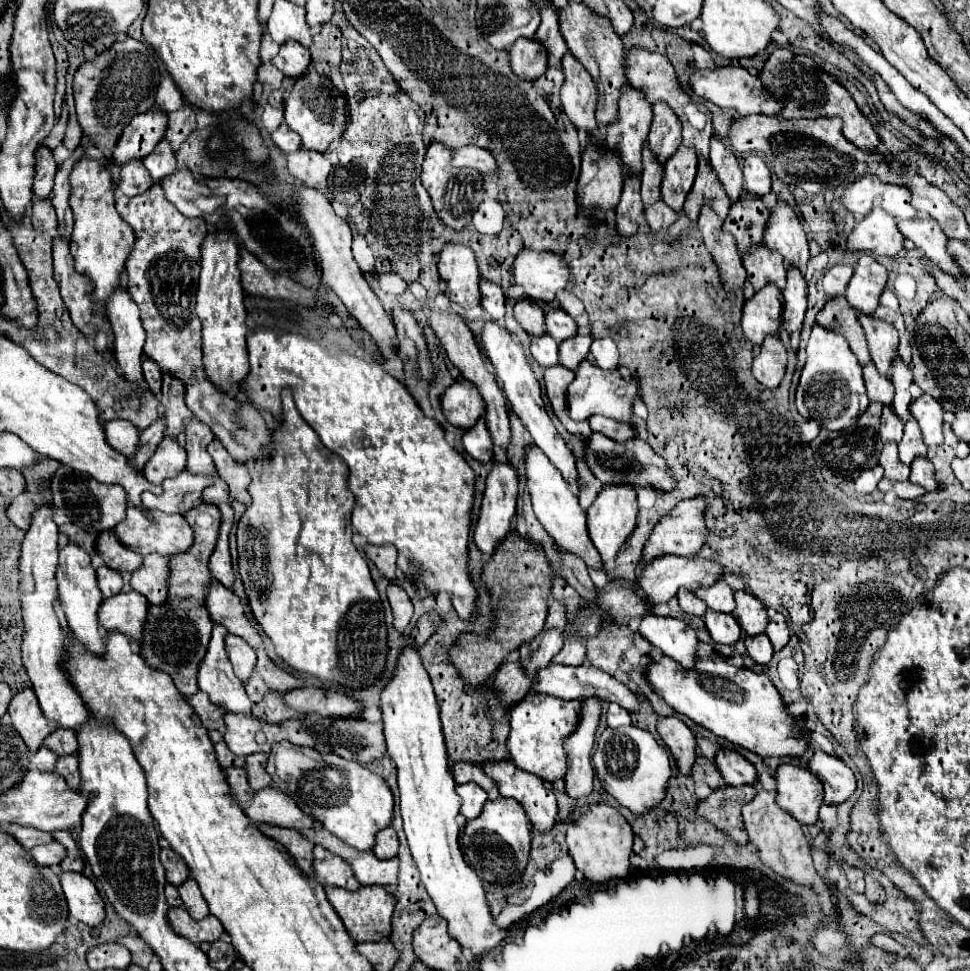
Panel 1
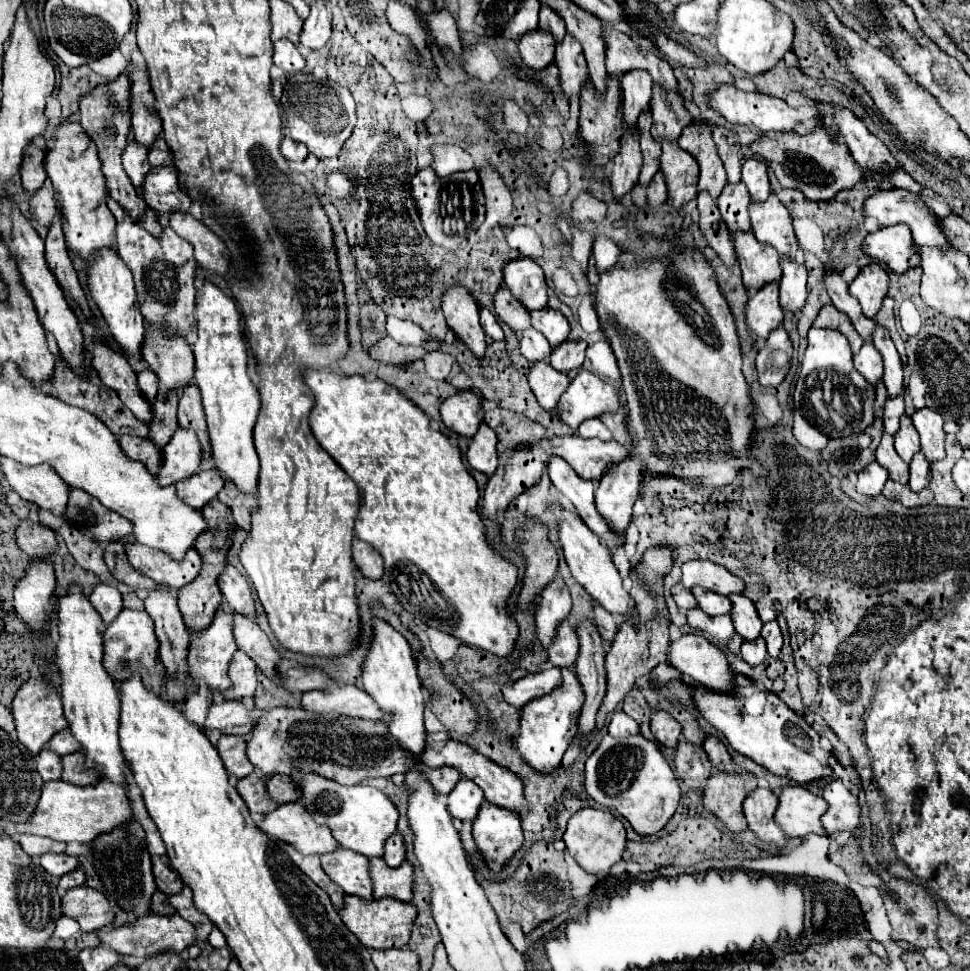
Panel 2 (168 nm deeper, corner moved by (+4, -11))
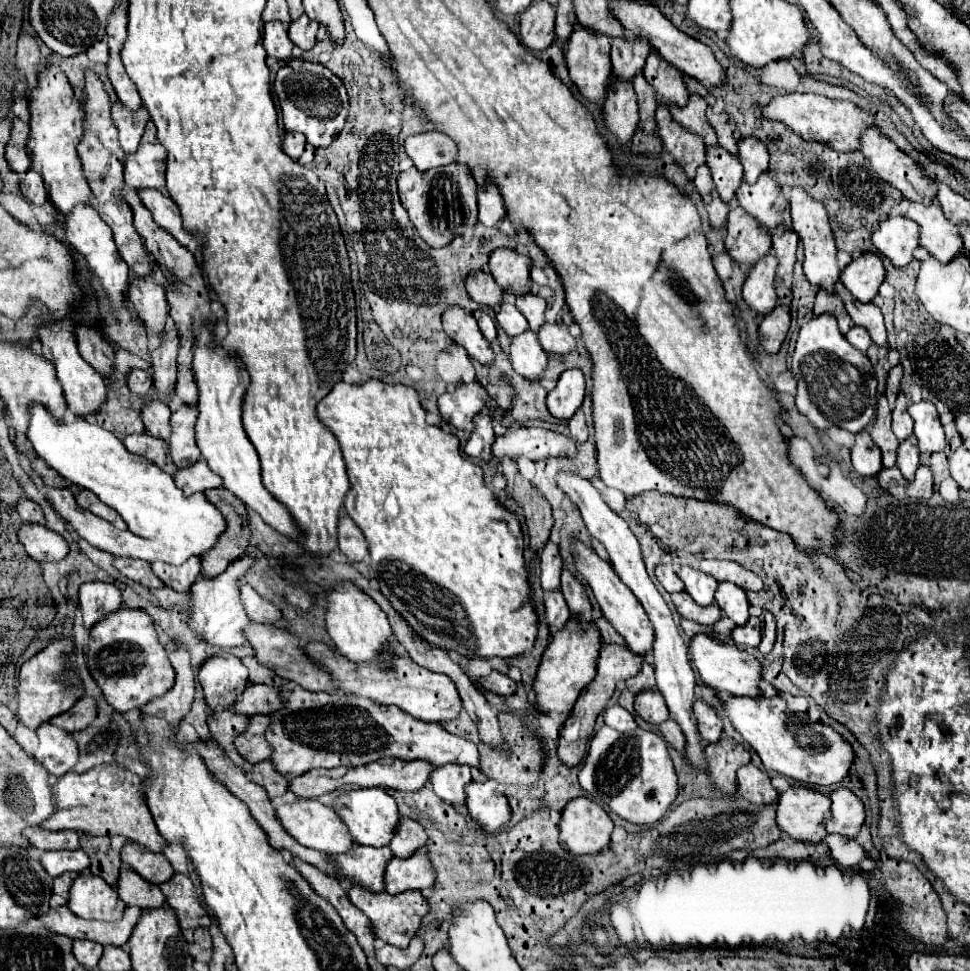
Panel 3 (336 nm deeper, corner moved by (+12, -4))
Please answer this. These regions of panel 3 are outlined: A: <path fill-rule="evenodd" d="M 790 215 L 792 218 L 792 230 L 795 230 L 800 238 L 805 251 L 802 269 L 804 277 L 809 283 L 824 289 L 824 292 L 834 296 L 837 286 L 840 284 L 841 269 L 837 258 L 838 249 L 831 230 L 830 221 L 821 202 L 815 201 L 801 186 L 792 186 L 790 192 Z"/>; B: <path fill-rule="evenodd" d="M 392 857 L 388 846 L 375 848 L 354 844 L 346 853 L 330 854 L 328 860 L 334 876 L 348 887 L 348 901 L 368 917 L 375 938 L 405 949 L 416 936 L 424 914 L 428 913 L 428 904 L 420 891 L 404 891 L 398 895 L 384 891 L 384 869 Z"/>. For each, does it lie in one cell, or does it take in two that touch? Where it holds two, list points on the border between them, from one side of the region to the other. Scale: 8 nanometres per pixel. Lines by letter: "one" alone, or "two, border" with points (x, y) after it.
A: one
B: two, border (348, 887), (350, 885), (358, 885), (371, 892), (383, 891)

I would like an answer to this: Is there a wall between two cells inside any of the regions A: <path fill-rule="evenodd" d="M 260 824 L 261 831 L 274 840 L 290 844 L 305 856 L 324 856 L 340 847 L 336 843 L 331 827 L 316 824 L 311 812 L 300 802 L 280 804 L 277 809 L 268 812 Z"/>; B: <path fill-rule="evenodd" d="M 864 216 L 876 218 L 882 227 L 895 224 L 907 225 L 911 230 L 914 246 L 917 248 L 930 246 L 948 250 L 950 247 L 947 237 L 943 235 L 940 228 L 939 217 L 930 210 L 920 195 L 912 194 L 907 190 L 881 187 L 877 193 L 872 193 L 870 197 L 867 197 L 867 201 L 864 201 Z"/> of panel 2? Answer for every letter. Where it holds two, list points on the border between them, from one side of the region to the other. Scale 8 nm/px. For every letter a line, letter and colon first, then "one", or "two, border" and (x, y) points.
A: one
B: one

